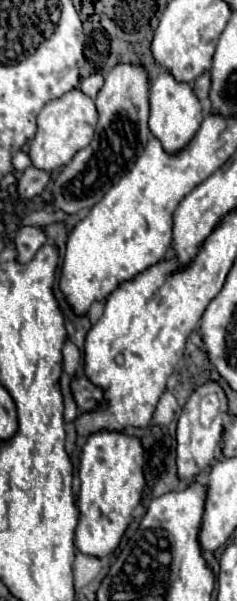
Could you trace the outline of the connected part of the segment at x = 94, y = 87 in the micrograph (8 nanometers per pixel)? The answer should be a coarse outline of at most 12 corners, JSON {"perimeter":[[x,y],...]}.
{"perimeter":[[102,73],[82,79],[80,91],[90,99],[96,97],[104,83]]}

